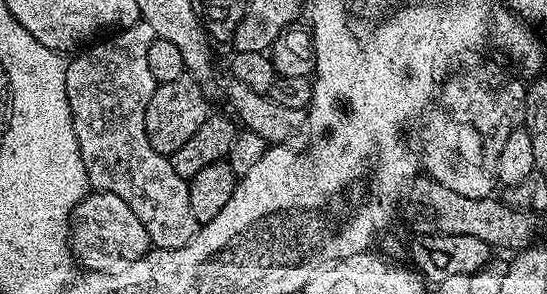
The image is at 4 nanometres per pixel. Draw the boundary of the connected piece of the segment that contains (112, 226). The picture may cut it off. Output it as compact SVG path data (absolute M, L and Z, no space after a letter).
M91 191L70 215L70 250L83 269L113 272L119 266L145 256L151 246L149 234L136 216L133 205L111 192Z

